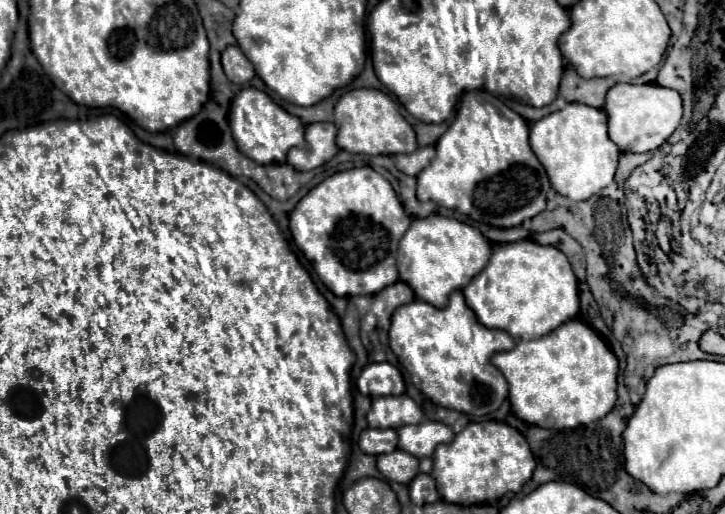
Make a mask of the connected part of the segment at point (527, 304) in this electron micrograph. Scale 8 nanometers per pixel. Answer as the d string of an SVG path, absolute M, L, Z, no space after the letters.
M531 239L505 243L495 247L489 265L473 277L463 295L481 325L503 329L515 339L535 339L577 317L575 309L571 309L571 301L575 301L571 273L567 257L551 245L543 247Z

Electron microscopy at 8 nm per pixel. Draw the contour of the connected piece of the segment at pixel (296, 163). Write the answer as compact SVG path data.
M311 123L305 127L305 145L287 153L287 163L297 171L311 171L327 163L339 151L333 123Z

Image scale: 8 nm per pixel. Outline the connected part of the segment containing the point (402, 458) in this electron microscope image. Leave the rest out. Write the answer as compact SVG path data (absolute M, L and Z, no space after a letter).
M395 449L389 455L377 457L377 469L389 481L409 483L419 473L419 459L409 455L409 453L403 453L401 449Z

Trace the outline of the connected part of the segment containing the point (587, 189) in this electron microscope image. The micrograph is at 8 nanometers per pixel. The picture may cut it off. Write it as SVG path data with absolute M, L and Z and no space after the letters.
M569 103L567 107L535 121L529 131L529 143L545 167L551 187L571 201L585 201L611 185L621 155L619 147L607 137L607 115L601 109L581 103Z

